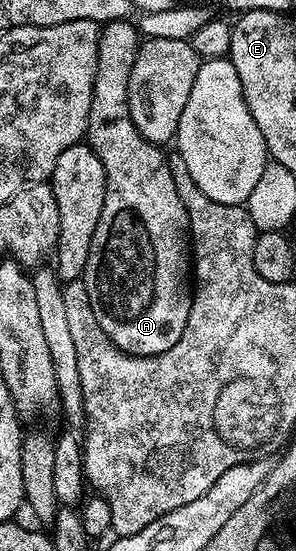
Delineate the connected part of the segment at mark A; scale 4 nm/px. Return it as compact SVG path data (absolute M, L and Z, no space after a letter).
M127 19L112 20L102 28L99 37L93 101L89 105L85 141L95 150L97 157L101 157L107 192L81 282L89 289L89 305L93 305L97 325L105 329L105 337L109 337L117 349L126 355L160 355L173 349L173 345L181 341L181 333L185 333L193 294L193 259L189 254L189 217L177 193L177 185L173 185L173 173L167 164L164 148L141 137L129 117L129 73L140 42L136 24Z

